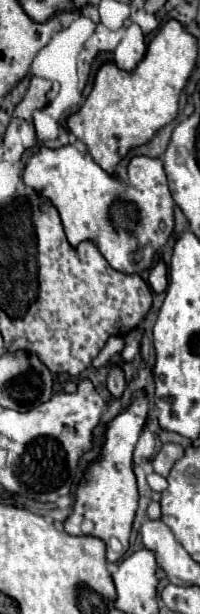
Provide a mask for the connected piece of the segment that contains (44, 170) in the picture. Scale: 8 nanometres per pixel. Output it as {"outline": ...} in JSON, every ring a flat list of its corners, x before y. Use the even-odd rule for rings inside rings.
{"outline":[[69,144,69,146,57,148,57,150,41,148,39,154,31,156,31,160,25,166,23,182,25,182,25,186,31,186,37,194,51,200,51,204,57,208,57,212,61,216,65,236,73,248,77,248,79,242,89,240,99,248,99,252,103,254,103,258,109,262,109,266,113,270,123,272,123,274,143,274,147,268,151,268,155,252,169,240,169,236,173,232,175,204,173,204,171,192,167,188,167,178,163,172,161,158,141,156,139,170,141,170,141,182,133,180,133,178,131,180,127,178,127,182,119,182,119,178,103,172,103,168,89,154,83,156,75,146]]}

